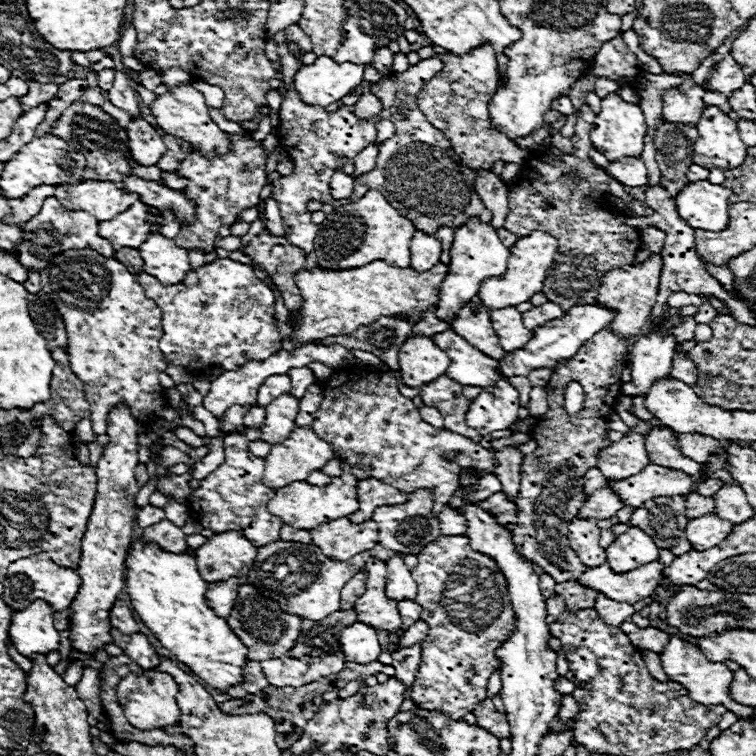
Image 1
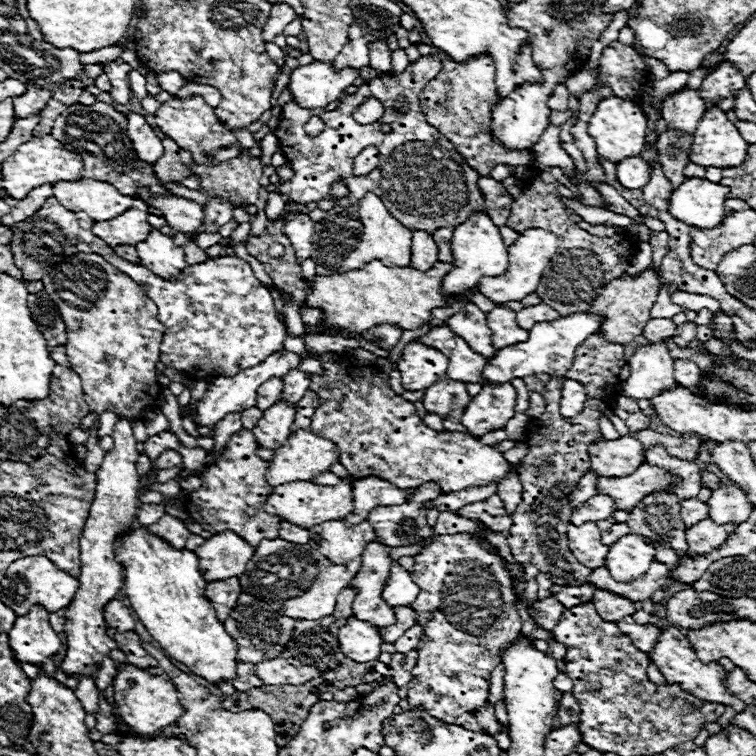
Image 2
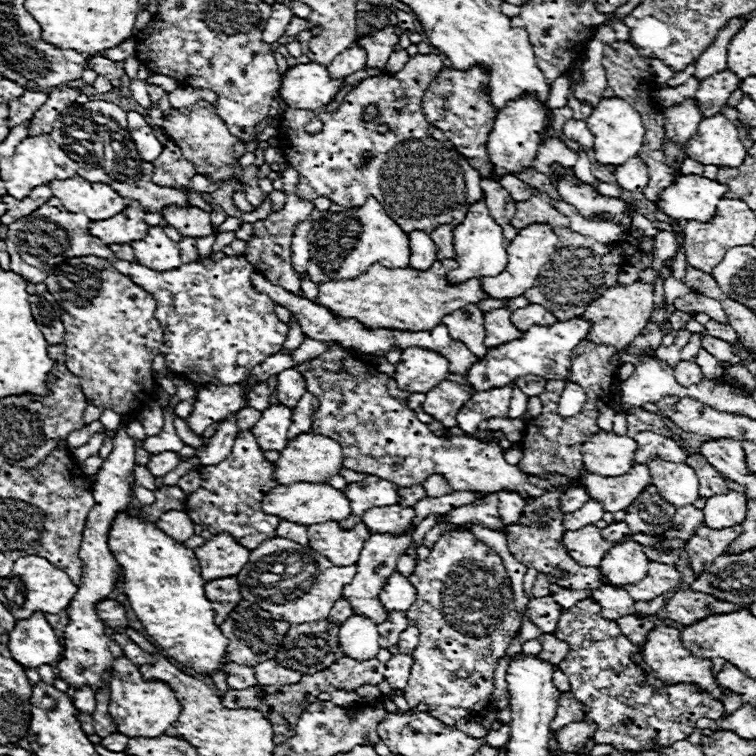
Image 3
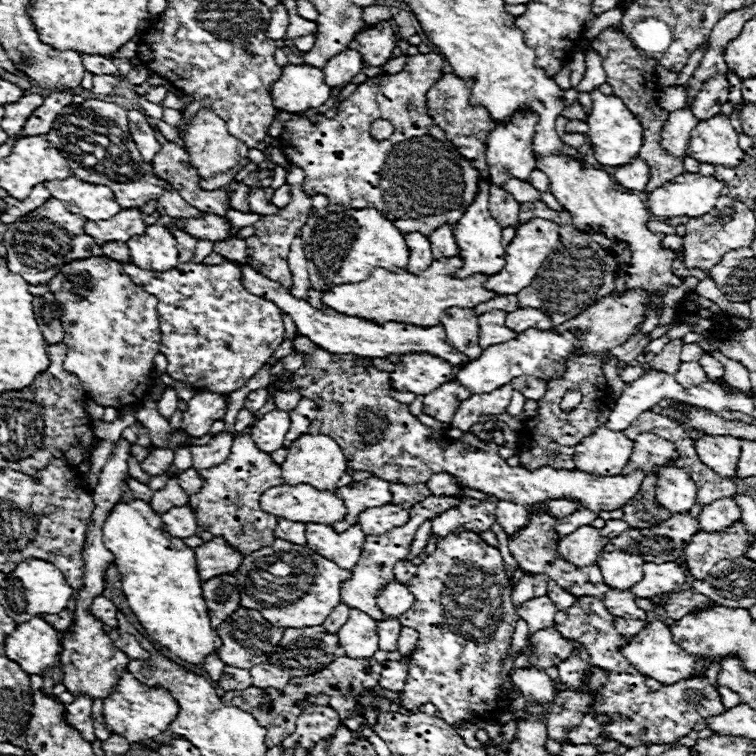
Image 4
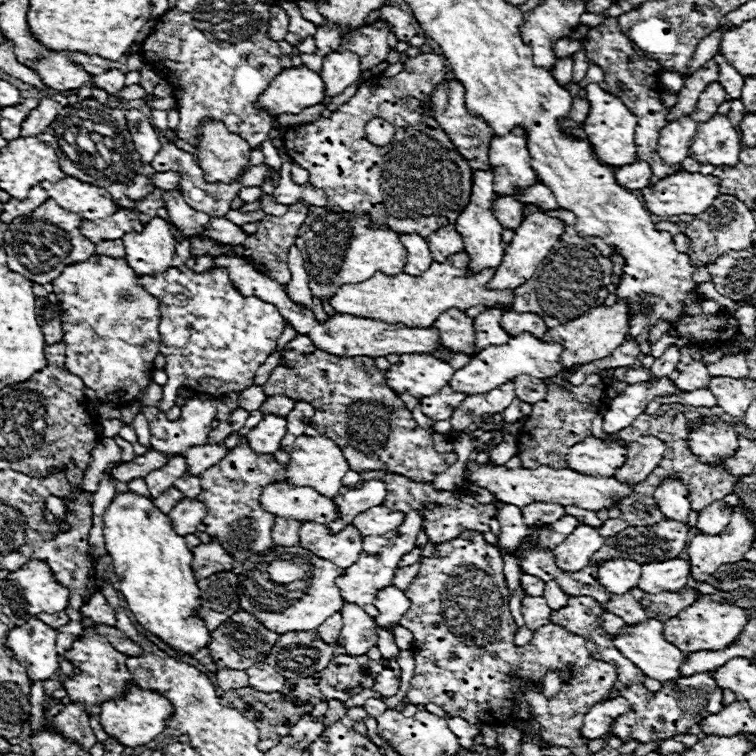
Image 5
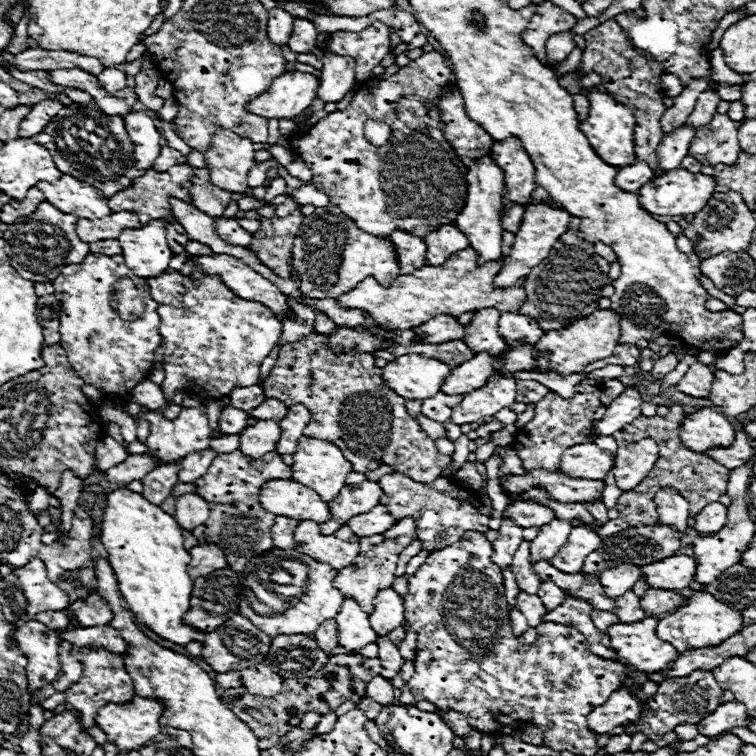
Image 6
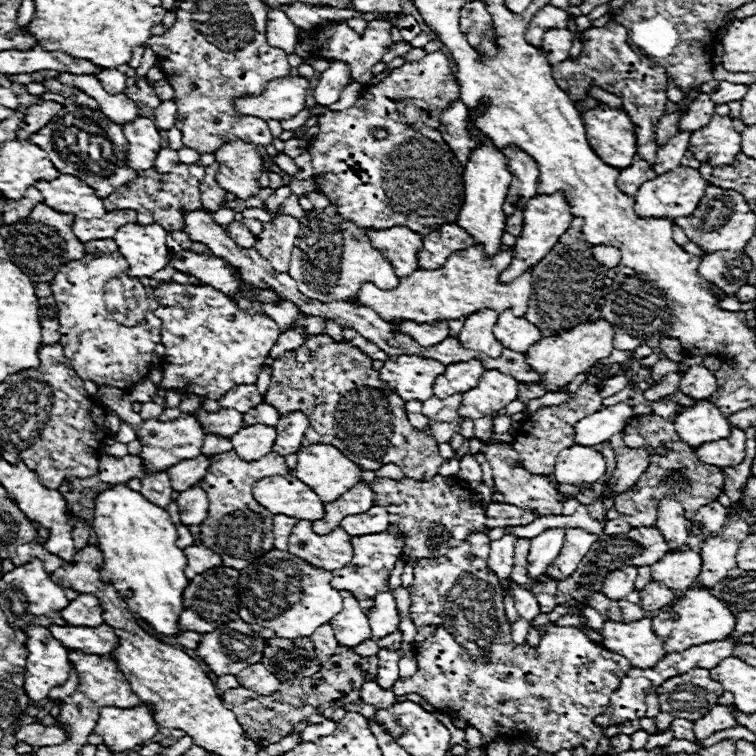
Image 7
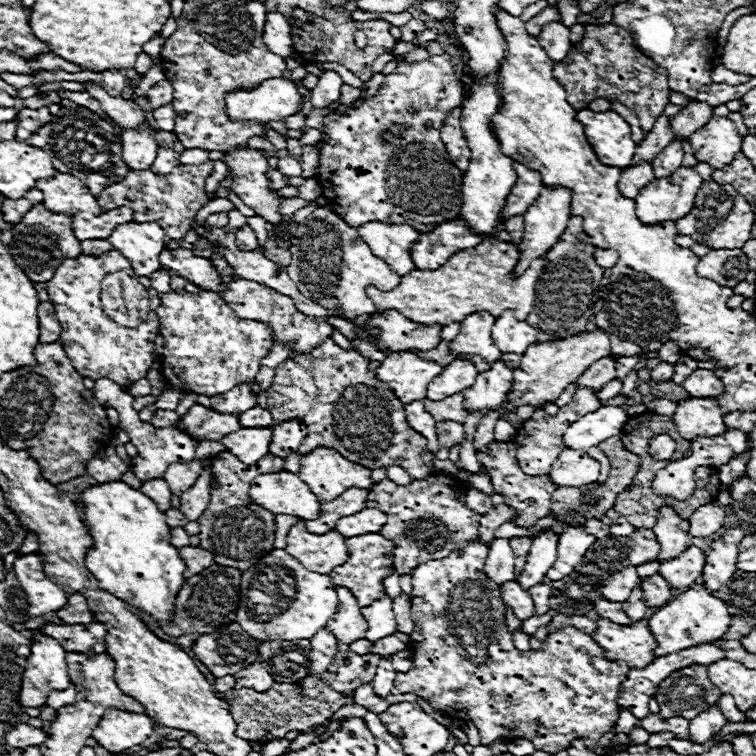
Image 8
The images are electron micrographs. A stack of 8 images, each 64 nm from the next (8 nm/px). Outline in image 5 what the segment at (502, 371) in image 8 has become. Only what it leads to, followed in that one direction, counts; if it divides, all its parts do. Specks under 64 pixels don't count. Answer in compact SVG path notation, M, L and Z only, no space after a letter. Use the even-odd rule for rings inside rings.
M506 382L500 388L494 388L492 392L484 394L468 394L466 400L462 400L456 406L456 412L452 412L452 426L458 432L464 432L470 424L478 422L484 414L500 414L504 408L508 408L514 400L514 382Z

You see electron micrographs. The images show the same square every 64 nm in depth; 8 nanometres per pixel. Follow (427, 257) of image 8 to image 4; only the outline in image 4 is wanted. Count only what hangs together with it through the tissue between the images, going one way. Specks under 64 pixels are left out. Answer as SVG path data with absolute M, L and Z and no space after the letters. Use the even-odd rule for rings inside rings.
M444 224L440 228L436 228L430 236L428 236L430 244L432 244L432 252L434 252L434 260L440 258L450 258L450 256L458 256L458 244L456 244L456 236L454 236L454 228L450 224Z

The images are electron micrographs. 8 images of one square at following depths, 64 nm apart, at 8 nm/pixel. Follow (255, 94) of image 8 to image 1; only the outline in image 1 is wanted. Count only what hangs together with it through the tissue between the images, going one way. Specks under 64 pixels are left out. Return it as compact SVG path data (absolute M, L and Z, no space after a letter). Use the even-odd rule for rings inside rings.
M320 56L320 58L316 58L314 64L302 66L294 74L294 88L296 88L296 92L300 92L300 100L304 100L304 104L312 104L312 106L322 106L324 108L324 106L344 98L352 88L356 88L362 82L362 78L364 78L364 66L352 64L352 62L336 64L328 56Z

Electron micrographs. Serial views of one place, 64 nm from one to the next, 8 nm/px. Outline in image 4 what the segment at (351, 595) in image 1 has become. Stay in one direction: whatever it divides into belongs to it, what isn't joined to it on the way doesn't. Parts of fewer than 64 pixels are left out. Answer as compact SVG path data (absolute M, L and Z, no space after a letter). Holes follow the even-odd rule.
M340 604L340 606L336 606L334 612L330 612L328 620L324 620L322 626L324 626L326 634L336 634L344 626L346 620L348 620L348 606L346 604Z

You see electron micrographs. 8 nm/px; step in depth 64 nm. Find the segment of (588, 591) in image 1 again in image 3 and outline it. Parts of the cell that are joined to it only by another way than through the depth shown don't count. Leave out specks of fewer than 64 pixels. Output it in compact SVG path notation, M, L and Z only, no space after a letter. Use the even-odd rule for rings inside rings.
M550 584L550 596L566 610L566 608L572 608L572 604L576 604L578 600L588 598L590 594L586 590L574 592L574 590L568 590L568 588L560 588L558 584Z

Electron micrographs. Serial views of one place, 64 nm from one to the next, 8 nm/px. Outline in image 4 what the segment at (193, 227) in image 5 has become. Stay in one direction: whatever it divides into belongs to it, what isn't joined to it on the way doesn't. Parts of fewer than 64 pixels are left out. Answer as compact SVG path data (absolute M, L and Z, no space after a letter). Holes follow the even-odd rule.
M160 186L160 200L158 200L158 212L180 220L180 218L192 218L192 216L202 216L196 208L192 208L190 204L184 202L184 198L174 190L174 188L166 188ZM170 192L170 196L168 196Z

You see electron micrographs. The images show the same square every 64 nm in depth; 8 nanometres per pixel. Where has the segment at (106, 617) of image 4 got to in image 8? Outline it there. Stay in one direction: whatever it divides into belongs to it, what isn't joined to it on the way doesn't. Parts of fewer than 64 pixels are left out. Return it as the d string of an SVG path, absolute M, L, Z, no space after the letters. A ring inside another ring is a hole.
M72 594L68 598L68 604L64 604L64 608L60 608L60 612L56 614L64 624L70 624L70 626L94 622L92 612L88 610L88 600L82 594Z

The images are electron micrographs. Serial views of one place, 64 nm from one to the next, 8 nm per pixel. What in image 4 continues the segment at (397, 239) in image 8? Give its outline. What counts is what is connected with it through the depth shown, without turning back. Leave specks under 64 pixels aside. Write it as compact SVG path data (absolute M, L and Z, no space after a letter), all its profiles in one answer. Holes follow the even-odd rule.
M410 232L404 236L406 244L410 248L410 262L408 262L408 272L424 272L432 262L432 250L430 250L430 240L422 236L420 232Z

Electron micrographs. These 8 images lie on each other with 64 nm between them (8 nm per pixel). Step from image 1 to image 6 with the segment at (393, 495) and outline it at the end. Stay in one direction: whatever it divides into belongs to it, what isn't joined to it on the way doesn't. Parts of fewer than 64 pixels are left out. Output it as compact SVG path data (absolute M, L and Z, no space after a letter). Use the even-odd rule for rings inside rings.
M364 480L360 484L350 484L346 486L336 500L328 502L328 510L330 510L330 520L320 524L320 530L324 534L332 534L338 528L342 528L346 524L348 518L356 516L356 514L364 514L368 510L372 510L378 500L382 496L382 490L376 482Z

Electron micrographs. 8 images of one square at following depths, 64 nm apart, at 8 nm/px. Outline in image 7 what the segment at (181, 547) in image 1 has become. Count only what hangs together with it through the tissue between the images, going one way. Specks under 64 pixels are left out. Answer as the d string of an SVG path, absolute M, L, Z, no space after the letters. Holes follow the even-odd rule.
M202 482L196 484L196 488L188 488L186 492L180 492L176 504L184 526L202 524L202 520L208 516L208 496L202 490Z

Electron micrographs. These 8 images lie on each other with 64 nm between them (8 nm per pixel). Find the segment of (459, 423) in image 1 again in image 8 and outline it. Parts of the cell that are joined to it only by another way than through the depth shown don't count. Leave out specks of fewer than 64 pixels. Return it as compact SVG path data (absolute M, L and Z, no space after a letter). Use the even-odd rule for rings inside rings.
M462 394L448 396L448 398L436 400L436 402L426 398L422 402L424 402L426 412L430 412L436 422L440 422L440 420L454 420L454 422L462 422L464 424L464 418L470 414L470 412L464 412L464 396Z

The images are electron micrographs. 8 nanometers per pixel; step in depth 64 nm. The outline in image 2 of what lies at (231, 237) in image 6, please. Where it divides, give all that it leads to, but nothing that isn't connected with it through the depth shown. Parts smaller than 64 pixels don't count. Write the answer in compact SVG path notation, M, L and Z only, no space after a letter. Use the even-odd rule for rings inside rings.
M138 188L148 206L162 210L166 222L176 232L198 232L202 226L202 206L180 196L150 196L148 188Z

